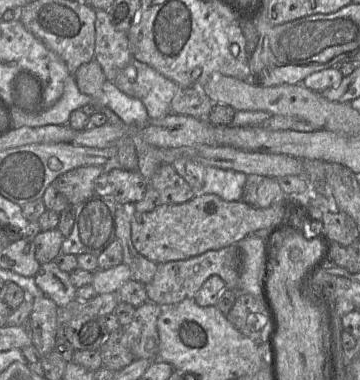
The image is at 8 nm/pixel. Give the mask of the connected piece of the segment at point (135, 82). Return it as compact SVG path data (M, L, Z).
M132 59L117 75L114 85L145 105L149 120L171 113L171 102L181 88L149 65Z

